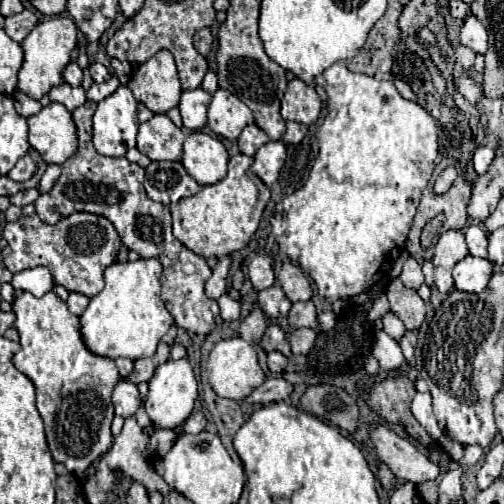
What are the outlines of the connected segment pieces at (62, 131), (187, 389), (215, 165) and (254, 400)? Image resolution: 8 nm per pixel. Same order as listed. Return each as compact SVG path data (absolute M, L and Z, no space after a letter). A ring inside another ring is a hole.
M50 102L28 118L28 142L48 164L64 164L78 148L76 126L64 104Z
M188 358L180 360L166 360L164 364L158 364L154 370L154 376L148 382L148 396L146 396L146 412L152 422L156 422L160 428L174 428L180 422L184 422L198 398L198 380L194 376L194 368L190 366Z
M192 132L184 140L182 164L200 186L216 184L226 176L228 152L220 138L206 132Z
M278 376L278 378L266 378L264 384L258 386L258 388L246 398L246 402L250 402L250 404L282 402L282 400L286 400L286 398L292 394L292 390L294 390L294 386L292 386L286 378L282 378L282 376Z

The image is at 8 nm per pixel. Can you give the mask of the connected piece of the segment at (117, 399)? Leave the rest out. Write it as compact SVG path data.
M120 380L112 392L112 404L116 408L116 414L120 414L122 418L134 416L138 406L140 406L140 394L138 388L126 380Z

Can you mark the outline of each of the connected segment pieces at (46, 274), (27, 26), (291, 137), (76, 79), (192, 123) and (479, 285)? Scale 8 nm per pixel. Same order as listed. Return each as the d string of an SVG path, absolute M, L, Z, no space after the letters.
M36 266L36 268L28 268L28 270L14 274L12 286L16 290L26 290L34 294L36 298L40 298L54 288L54 278L46 266Z
M22 10L20 14L8 16L4 22L4 30L6 34L14 40L14 42L22 42L26 38L26 34L38 24L36 16L30 10Z
M286 122L286 134L282 136L282 142L286 142L286 144L300 144L307 130L307 126L298 124L298 122Z
M70 62L62 76L64 76L64 82L68 82L70 86L80 86L80 82L82 82L82 68L78 68L76 62Z
M202 88L182 92L178 108L182 114L182 122L188 130L200 130L206 126L206 108L208 108L210 100L212 100L212 96Z
M466 256L464 260L460 260L454 266L454 288L460 292L472 292L472 294L480 294L490 276L494 272L494 264L490 260L484 258L474 258L474 256Z

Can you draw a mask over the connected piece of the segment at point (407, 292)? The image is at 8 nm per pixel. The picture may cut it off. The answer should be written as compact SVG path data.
M400 278L390 280L386 294L390 300L390 310L404 322L406 330L414 330L424 322L424 316L426 316L424 300L418 296L416 290L406 288L400 282Z

